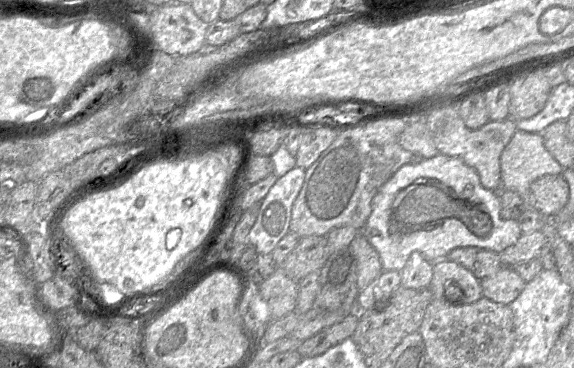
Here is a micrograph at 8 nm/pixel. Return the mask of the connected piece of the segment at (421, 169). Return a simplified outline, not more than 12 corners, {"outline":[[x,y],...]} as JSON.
{"outline":[[402,166],[363,231],[384,271],[413,252],[501,253],[523,235],[477,171]]}

